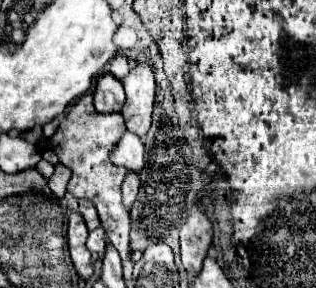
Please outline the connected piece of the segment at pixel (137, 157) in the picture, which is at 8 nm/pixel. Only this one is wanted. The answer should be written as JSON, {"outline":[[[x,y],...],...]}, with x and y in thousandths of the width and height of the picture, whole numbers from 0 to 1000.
{"outline":[[[392,458],[367,514],[348,528],[361,576],[392,576],[405,597],[443,597],[456,583],[456,500],[437,472]]]}

